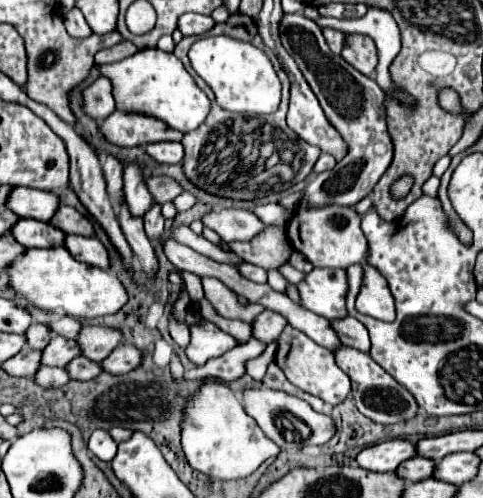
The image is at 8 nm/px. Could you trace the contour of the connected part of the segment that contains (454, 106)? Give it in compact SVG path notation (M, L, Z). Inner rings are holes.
M442 89L440 91L440 105L448 111L460 111L460 99L458 95L452 95L452 89Z

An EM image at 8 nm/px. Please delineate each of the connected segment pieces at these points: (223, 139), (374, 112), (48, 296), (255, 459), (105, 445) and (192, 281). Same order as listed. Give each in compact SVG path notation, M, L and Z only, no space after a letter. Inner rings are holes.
M276 67L276 73L282 81L282 103L276 113L260 115L256 119L244 113L228 113L222 107L218 107L214 95L210 95L212 109L208 117L198 129L186 133L182 139L186 149L184 173L194 185L220 197L256 199L270 189L272 193L284 191L310 175L314 163L320 157L320 149L302 141L286 125L290 81L282 67ZM280 175L286 177L282 179Z
M284 15L280 31L284 49L296 59L300 71L304 71L308 85L318 97L326 119L332 123L332 127L342 135L342 139L348 145L348 155L340 163L336 163L332 171L320 173L304 189L300 205L304 207L304 205L336 203L352 207L360 199L372 193L374 185L392 163L394 145L386 125L386 107L384 107L386 95L374 79L360 75L350 63L346 63L340 55L334 55L328 49L322 29L312 19L304 15Z
M64 247L28 249L22 259L8 267L8 273L12 289L22 293L32 305L48 311L64 309L64 313L78 319L112 315L128 303L128 293L114 273L72 259L70 251Z
M208 381L186 405L182 449L188 463L210 477L228 481L252 475L268 457L276 457L280 447L270 441L256 421L242 409L234 393L218 381Z
M97 429L93 431L88 441L88 449L102 461L110 461L112 455L116 455L117 443L112 439L108 431Z
M180 272L186 286L191 301L195 302L204 298L204 291L201 283L201 277L190 272Z

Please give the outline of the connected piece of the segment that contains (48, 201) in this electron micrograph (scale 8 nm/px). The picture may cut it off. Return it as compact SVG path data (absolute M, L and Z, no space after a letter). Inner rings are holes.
M16 187L8 199L8 209L20 217L50 221L60 207L60 197L50 191ZM44 213L44 215L42 215Z

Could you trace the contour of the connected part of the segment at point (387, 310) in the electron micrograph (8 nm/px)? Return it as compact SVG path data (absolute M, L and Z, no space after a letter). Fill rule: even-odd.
M364 267L364 269L366 275L364 275L360 295L356 299L356 309L380 321L392 321L396 313L394 313L392 293L388 291L386 279L374 267Z

